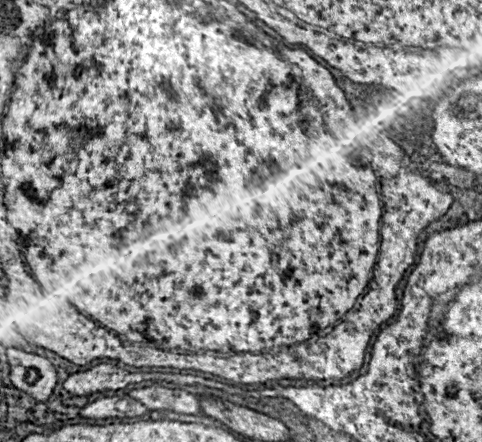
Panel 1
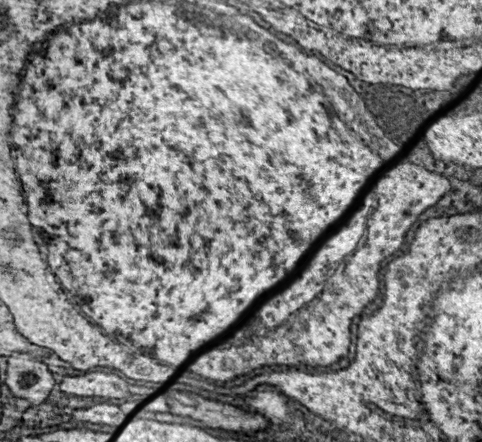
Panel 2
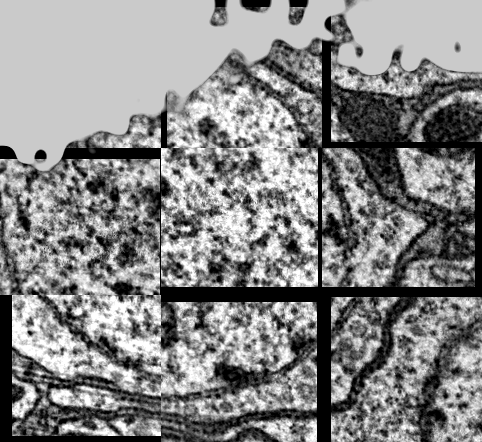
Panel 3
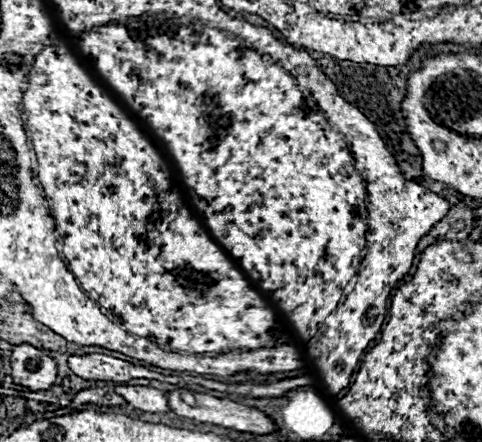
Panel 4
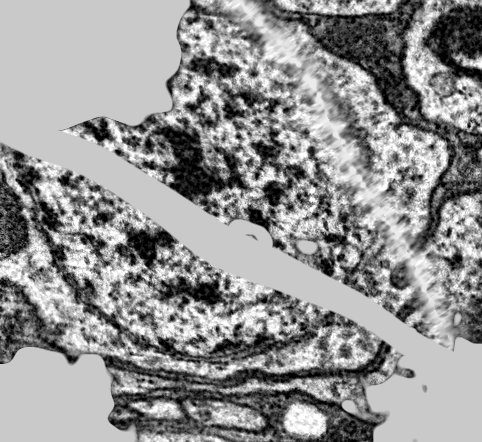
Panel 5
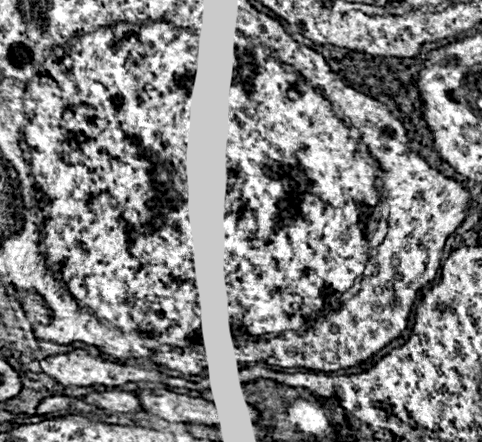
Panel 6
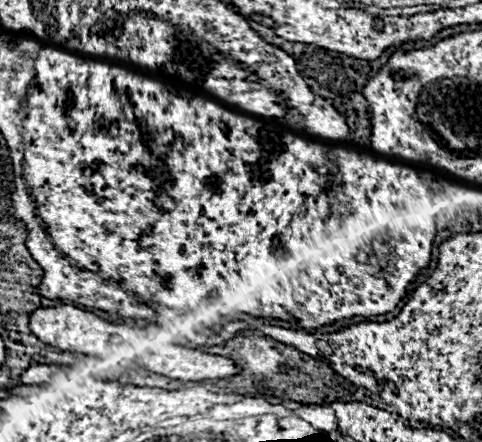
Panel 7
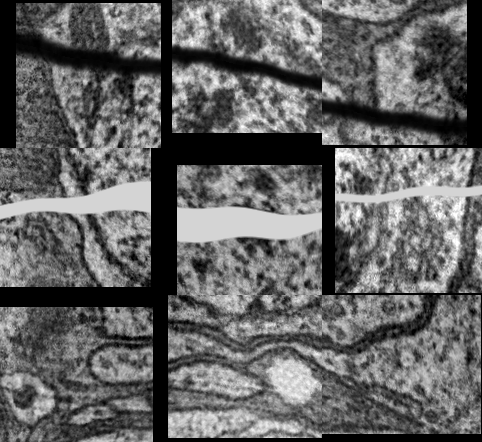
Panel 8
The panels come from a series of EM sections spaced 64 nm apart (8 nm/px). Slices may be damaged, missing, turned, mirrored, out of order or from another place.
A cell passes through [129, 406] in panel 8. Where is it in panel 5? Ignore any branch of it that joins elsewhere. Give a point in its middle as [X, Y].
[161, 409]

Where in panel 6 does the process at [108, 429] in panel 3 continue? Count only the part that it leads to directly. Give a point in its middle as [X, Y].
[59, 404]

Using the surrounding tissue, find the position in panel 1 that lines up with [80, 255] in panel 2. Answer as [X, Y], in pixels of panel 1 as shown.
[62, 255]

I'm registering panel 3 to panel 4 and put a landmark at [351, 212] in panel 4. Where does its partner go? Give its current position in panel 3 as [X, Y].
[327, 234]

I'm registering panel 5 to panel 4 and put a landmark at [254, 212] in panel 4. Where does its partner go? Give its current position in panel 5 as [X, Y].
[278, 182]

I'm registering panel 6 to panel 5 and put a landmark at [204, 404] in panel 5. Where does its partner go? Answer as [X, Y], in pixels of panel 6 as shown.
[174, 402]

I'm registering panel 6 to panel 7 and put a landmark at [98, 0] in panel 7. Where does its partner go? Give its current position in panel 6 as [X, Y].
[101, 14]

